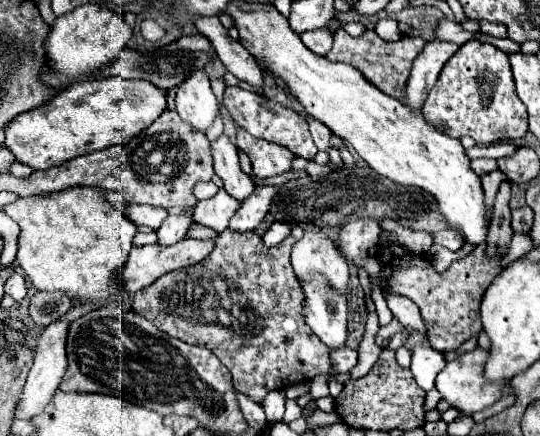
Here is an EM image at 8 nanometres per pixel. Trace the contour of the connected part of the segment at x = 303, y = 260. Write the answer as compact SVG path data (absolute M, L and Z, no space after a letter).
M307 228L303 232L303 240L293 246L291 264L299 278L307 278L311 274L321 274L337 292L347 294L349 268L343 256L335 252L333 240L317 228Z

